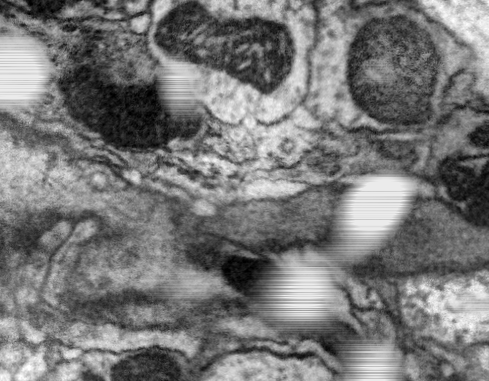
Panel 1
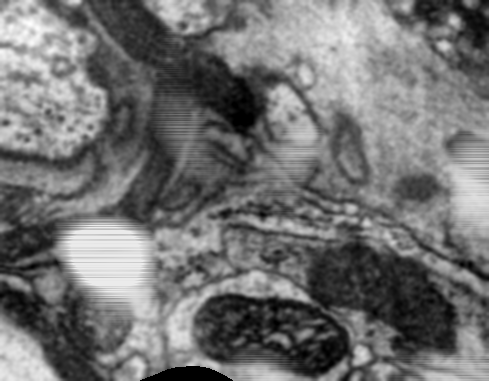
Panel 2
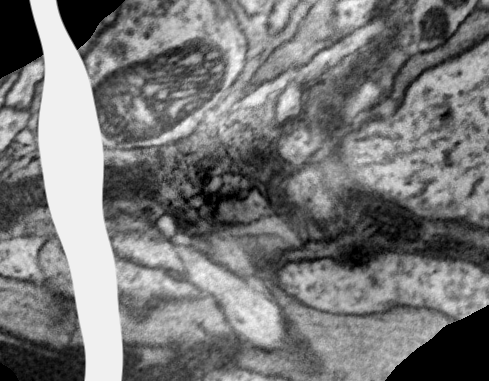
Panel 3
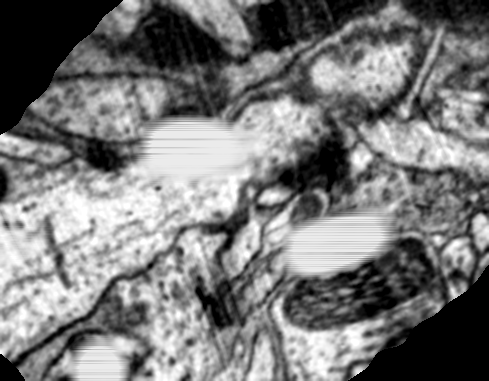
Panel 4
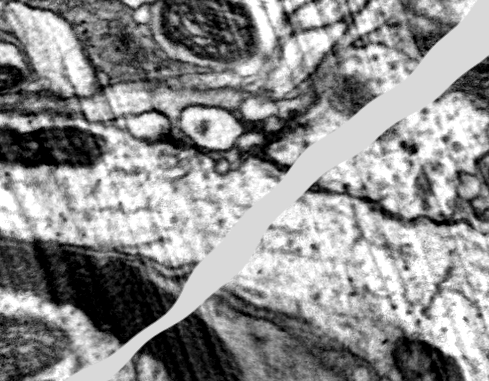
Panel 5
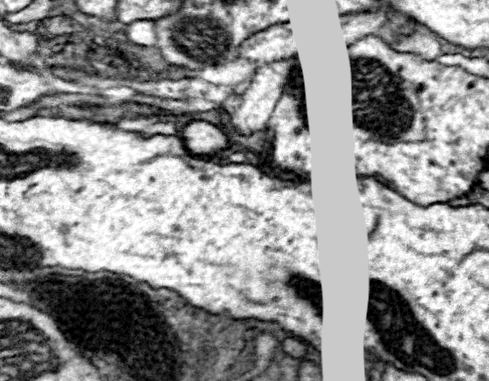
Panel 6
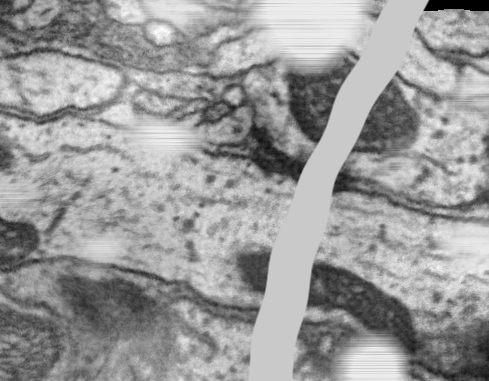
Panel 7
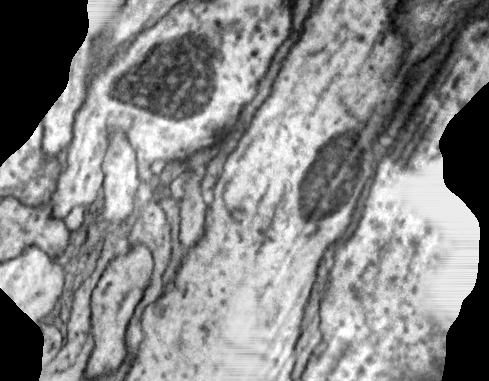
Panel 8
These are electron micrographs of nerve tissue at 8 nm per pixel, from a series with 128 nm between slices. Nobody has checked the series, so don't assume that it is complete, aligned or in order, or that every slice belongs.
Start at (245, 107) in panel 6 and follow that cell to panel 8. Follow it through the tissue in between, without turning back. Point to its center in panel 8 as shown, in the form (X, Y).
(194, 211)

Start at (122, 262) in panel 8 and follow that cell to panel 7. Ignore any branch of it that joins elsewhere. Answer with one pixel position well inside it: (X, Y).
(41, 85)

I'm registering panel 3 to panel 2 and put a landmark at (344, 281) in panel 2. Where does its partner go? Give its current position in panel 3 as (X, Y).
(140, 180)

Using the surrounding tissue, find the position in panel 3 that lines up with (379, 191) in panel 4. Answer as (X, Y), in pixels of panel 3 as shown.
(145, 184)

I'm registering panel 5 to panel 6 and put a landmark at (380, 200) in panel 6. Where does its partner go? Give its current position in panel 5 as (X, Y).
(364, 213)

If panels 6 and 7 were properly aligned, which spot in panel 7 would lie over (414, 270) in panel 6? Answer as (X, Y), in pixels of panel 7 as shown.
(412, 277)

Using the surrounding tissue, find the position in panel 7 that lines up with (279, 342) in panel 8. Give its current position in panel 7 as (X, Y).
(70, 244)

